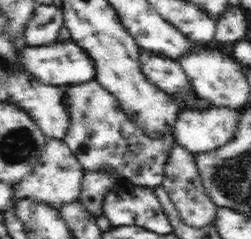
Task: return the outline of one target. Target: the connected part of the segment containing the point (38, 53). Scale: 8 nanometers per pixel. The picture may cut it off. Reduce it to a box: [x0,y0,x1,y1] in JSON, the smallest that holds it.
[22,35,96,86]

